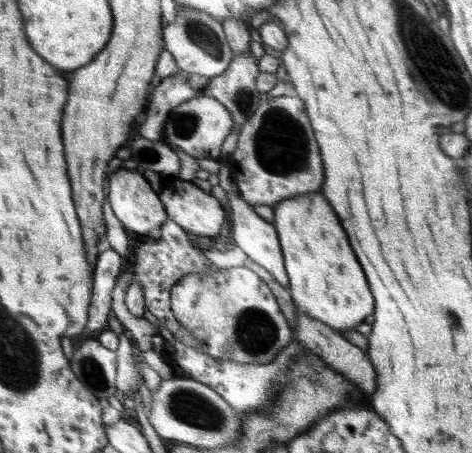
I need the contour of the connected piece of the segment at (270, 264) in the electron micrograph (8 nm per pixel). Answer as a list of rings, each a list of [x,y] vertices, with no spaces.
[[[218,159],[218,163],[219,185],[225,190],[232,210],[231,236],[234,239],[233,243],[239,246],[239,248],[247,254],[249,260],[255,261],[260,267],[268,270],[268,272],[271,273],[271,276],[273,276],[281,286],[285,288],[289,287],[289,279],[286,268],[284,267],[284,256],[282,255],[282,248],[280,247],[276,228],[273,223],[263,220],[261,216],[255,214],[251,208],[251,204],[243,200],[241,193],[238,191],[237,183],[232,176],[229,162]]]

